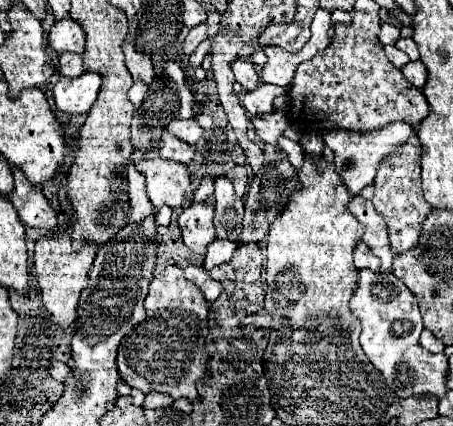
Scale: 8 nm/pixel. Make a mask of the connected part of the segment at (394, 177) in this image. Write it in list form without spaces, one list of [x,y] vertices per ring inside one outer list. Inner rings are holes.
[[[410,134],[410,138],[398,146],[394,152],[384,156],[380,162],[380,168],[374,178],[374,206],[376,210],[386,218],[388,222],[388,232],[390,232],[390,244],[392,244],[392,254],[402,254],[404,250],[410,250],[416,246],[422,222],[426,220],[428,212],[432,206],[424,200],[422,188],[420,188],[420,142],[416,134]]]

